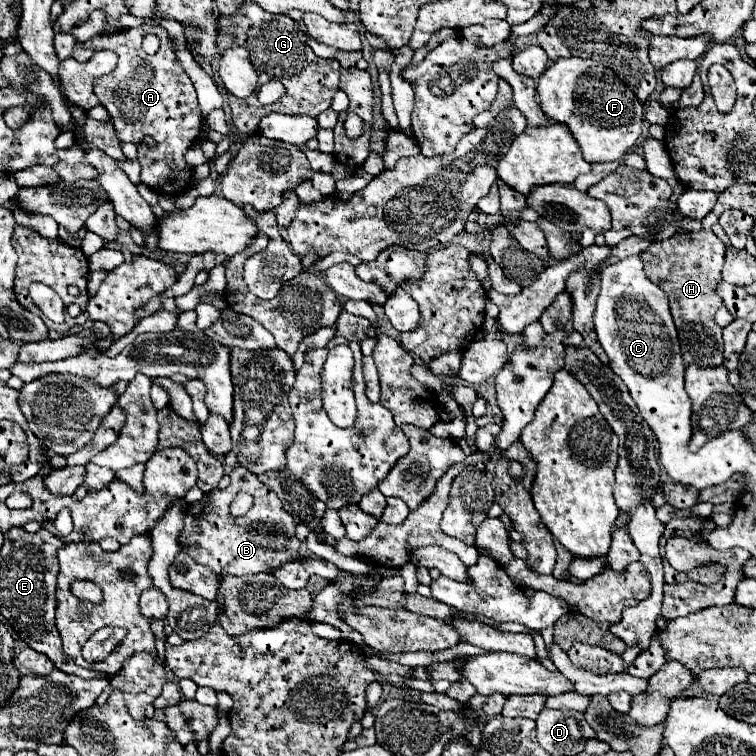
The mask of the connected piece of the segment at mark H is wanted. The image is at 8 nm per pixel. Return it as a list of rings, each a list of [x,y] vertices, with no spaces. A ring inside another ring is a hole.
[[[711,230],[685,232],[673,236],[671,240],[655,242],[641,254],[641,260],[645,264],[645,274],[669,298],[671,314],[679,330],[685,364],[715,366],[715,368],[723,366],[723,336],[721,328],[713,320],[715,312],[723,304],[721,298],[715,294],[715,288],[721,282],[723,256],[725,256],[725,244]]]

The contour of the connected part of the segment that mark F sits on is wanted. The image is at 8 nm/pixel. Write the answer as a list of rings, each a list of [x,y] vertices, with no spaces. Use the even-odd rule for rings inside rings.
[[[561,58],[537,82],[539,104],[545,116],[567,124],[587,162],[619,162],[641,134],[643,104],[635,92],[609,68],[595,60]]]

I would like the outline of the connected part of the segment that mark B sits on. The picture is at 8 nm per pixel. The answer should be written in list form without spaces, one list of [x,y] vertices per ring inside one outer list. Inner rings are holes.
[[[237,466],[231,472],[231,484],[227,488],[215,488],[203,494],[199,502],[187,506],[179,548],[197,564],[211,568],[217,576],[247,576],[263,572],[269,564],[285,564],[293,560],[293,552],[301,550],[301,542],[295,536],[295,522],[285,512],[281,500],[257,476],[253,476],[253,472]],[[239,492],[249,492],[253,496],[253,508],[245,516],[233,518],[229,506]]]

